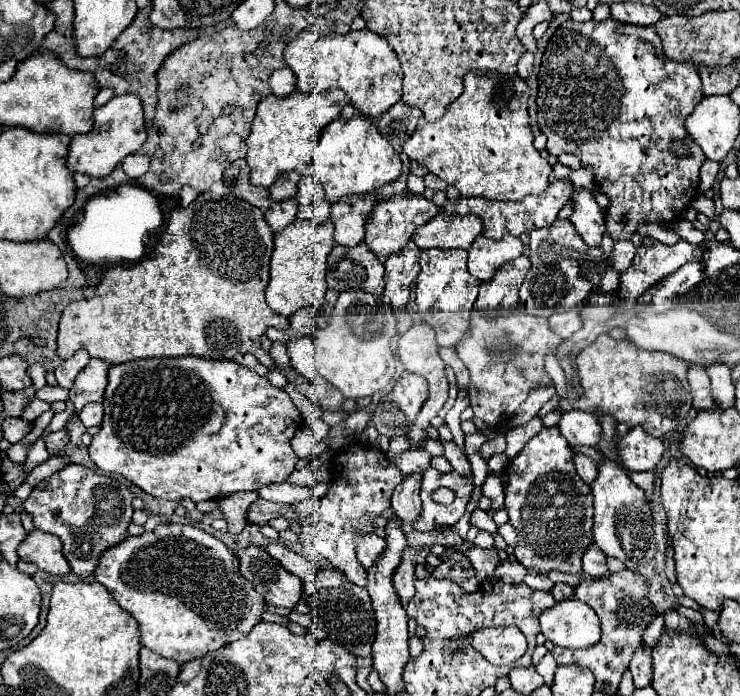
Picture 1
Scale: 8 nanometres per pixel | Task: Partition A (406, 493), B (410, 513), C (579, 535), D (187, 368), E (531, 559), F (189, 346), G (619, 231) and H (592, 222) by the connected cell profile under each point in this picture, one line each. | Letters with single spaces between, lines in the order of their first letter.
A B
C E
D
F
G
H

